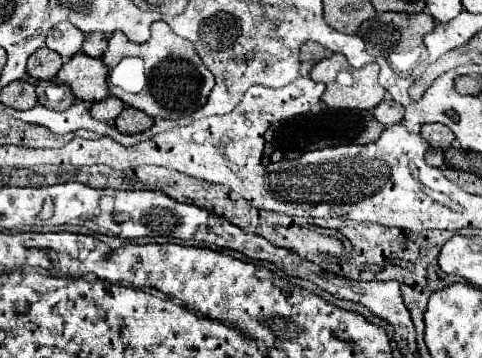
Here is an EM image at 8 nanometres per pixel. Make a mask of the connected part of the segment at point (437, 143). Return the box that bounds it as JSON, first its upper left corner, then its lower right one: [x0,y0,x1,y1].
[420,124,454,150]

